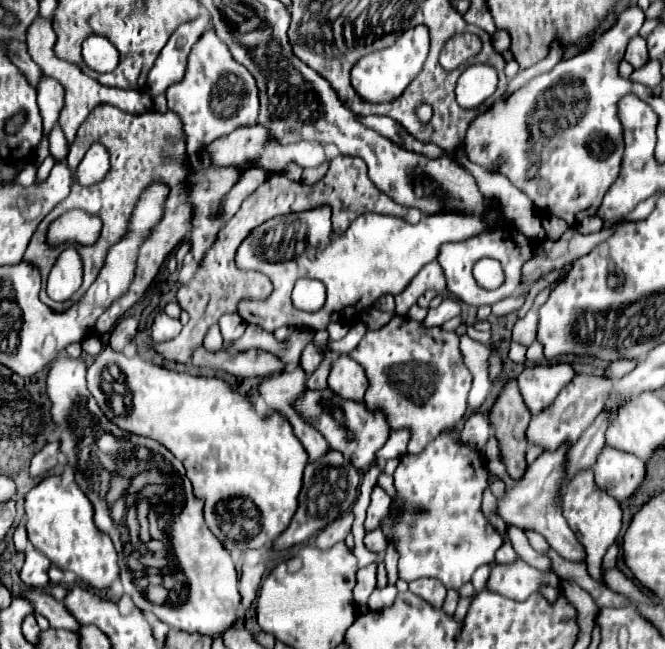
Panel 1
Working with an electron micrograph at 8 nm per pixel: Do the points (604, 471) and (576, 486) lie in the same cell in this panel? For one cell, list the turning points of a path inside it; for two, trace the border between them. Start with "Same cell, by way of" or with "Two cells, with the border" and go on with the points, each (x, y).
Two cells, with the border (593, 469), (597, 485), (602, 490), (606, 490), (608, 494), (611, 494), (623, 505)

